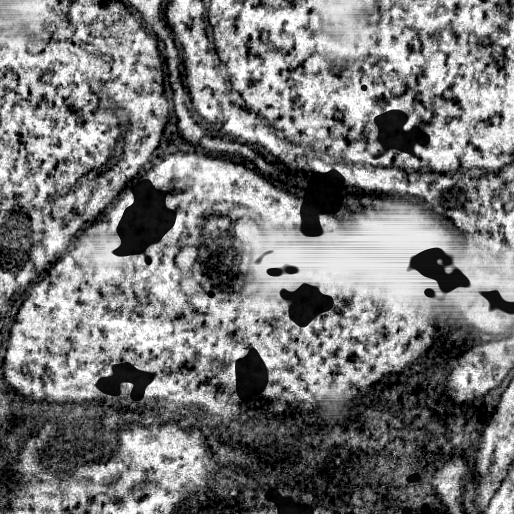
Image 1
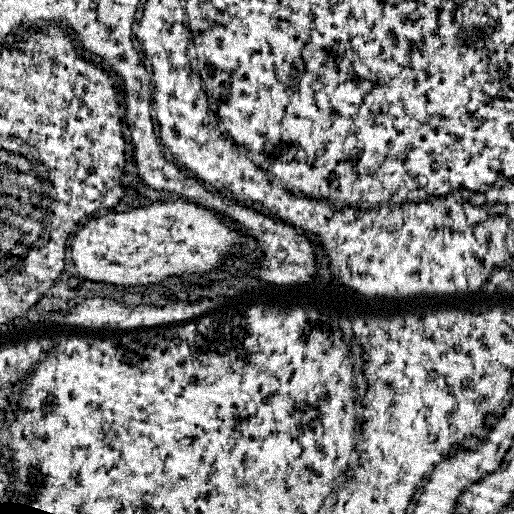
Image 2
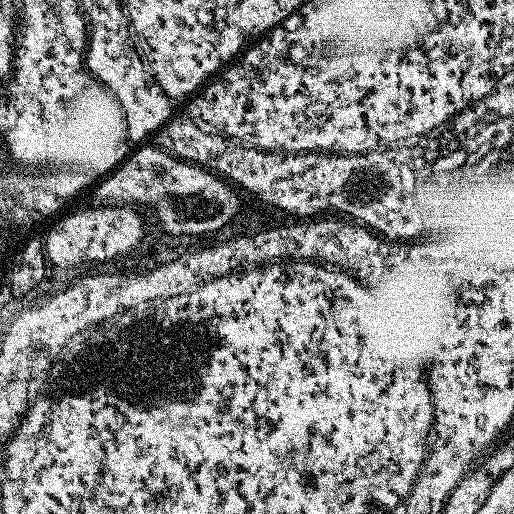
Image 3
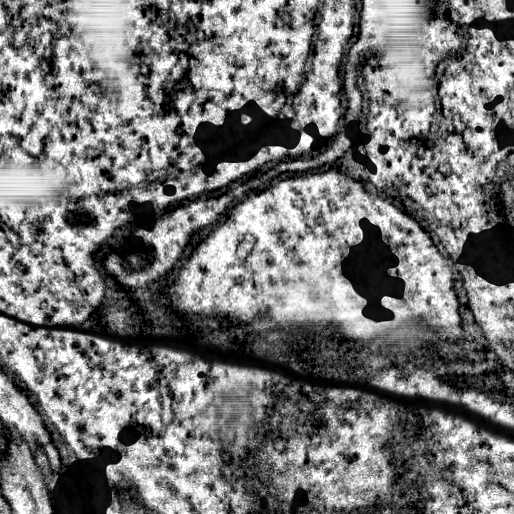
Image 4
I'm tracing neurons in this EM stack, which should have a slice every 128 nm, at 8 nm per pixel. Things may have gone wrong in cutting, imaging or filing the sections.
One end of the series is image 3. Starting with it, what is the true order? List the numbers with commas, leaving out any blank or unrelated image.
3, 2, 4, 1

